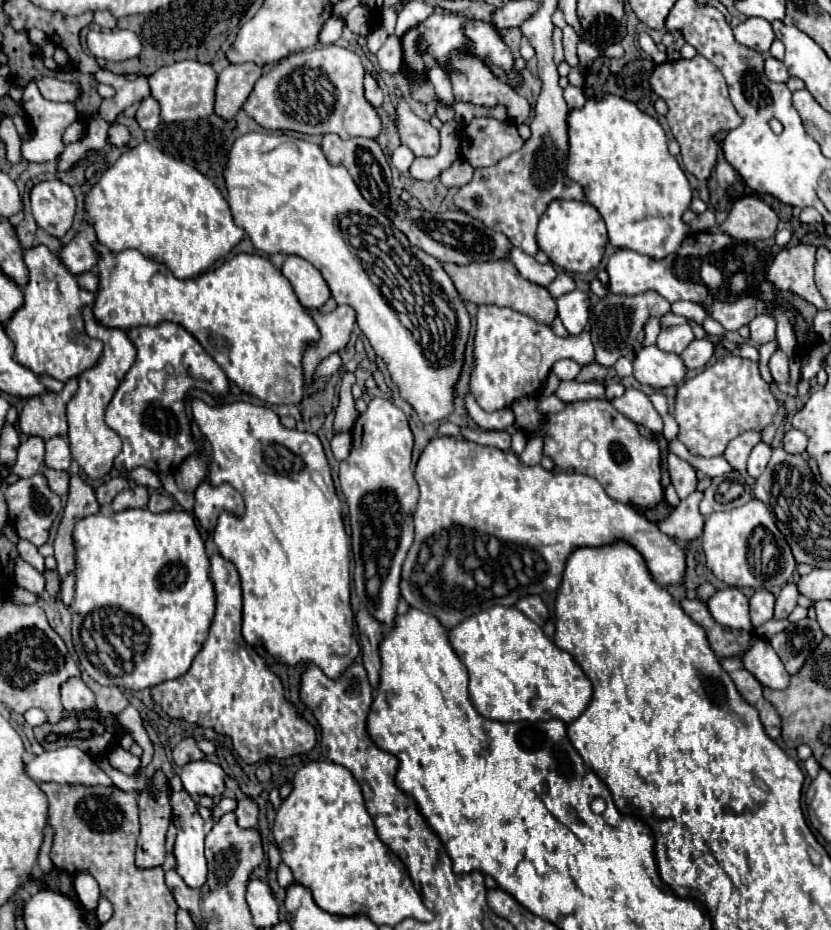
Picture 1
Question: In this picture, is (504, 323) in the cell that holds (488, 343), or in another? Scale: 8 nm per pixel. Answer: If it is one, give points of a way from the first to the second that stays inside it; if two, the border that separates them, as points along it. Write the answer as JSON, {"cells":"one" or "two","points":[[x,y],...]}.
{"cells":"one","points":[[495,332]]}

